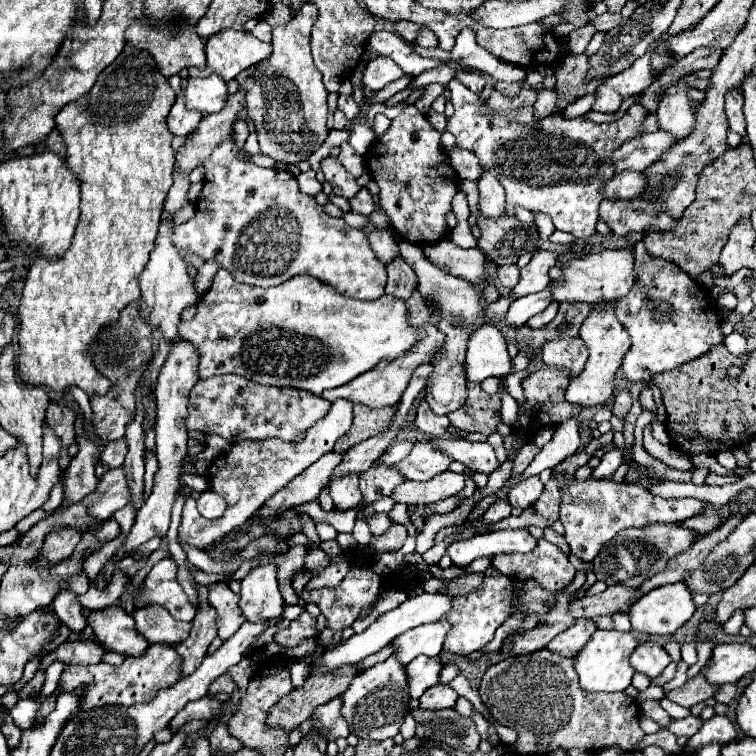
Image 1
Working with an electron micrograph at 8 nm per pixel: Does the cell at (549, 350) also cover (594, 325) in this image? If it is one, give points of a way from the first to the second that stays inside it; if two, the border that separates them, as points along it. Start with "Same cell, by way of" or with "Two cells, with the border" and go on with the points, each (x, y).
Two cells, with the border (570, 377), (578, 376), (583, 371), (583, 368), (585, 367), (588, 358), (587, 345), (585, 344), (585, 341), (580, 337)

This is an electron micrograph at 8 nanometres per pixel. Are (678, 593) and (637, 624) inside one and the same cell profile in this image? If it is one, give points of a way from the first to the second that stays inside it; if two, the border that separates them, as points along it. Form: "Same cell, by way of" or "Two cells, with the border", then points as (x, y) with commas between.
Same cell, by way of (655, 615)

